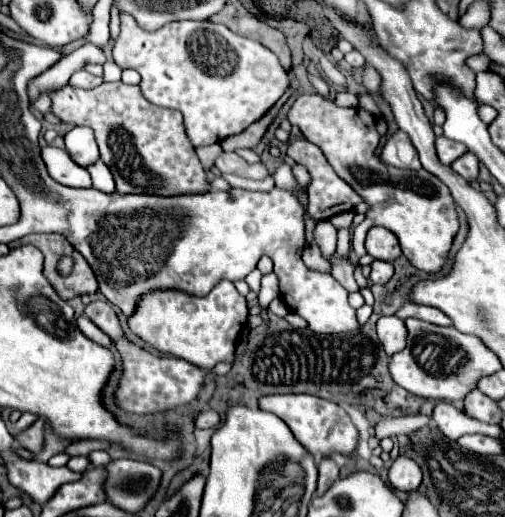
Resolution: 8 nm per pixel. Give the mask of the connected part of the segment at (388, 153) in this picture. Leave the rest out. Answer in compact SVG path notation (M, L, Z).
M397 129L387 139L387 143L381 149L379 159L385 165L393 165L393 167L399 167L399 169L421 169L419 155L417 155L409 135L405 135L405 131L401 131L401 129Z

